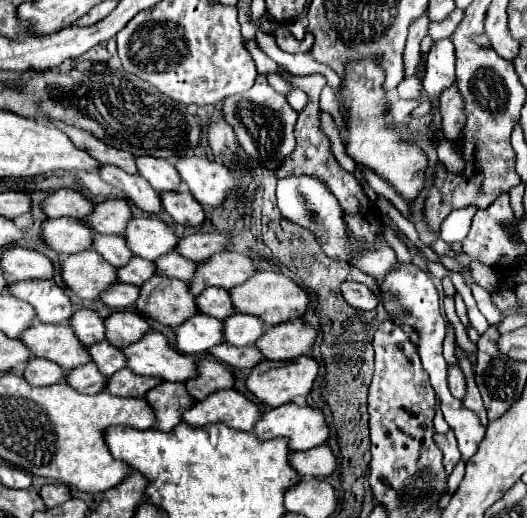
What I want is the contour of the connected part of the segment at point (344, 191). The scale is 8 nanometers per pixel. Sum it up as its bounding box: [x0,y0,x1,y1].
[275,66,397,284]

